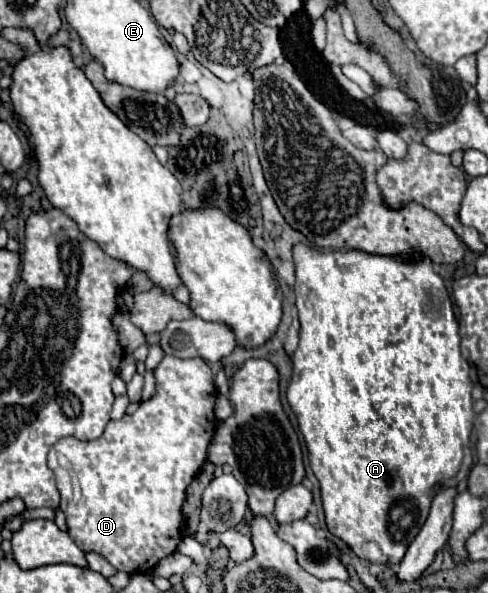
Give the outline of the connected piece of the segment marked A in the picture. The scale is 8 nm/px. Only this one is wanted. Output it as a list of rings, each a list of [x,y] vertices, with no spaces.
[[[298,244],[294,246],[294,262],[296,262],[296,308],[300,318],[300,344],[294,352],[294,370],[292,380],[286,390],[286,398],[292,410],[298,416],[300,430],[306,440],[308,460],[314,476],[320,482],[322,504],[326,512],[326,526],[328,530],[344,540],[352,552],[360,560],[376,562],[376,564],[400,564],[410,542],[420,532],[422,524],[428,518],[428,510],[432,504],[434,494],[440,486],[448,484],[458,470],[462,468],[462,460],[470,454],[470,432],[472,432],[472,382],[470,382],[470,366],[460,354],[460,334],[458,322],[452,310],[450,296],[444,288],[442,278],[432,270],[430,260],[420,262],[402,262],[400,258],[388,256],[372,256],[358,250],[334,250],[334,252],[320,252],[310,246]]]

